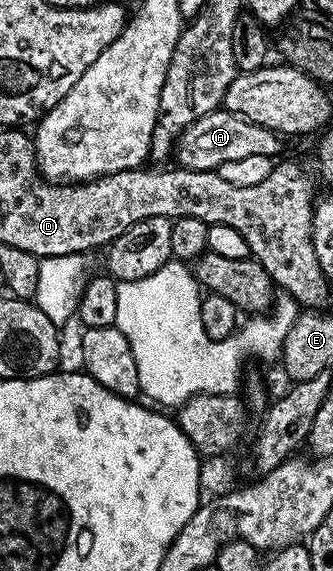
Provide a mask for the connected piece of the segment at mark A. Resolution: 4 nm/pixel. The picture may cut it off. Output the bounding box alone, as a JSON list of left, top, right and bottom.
[175,109,282,171]

